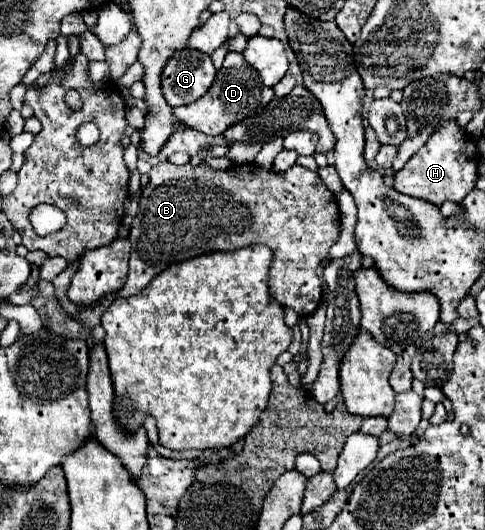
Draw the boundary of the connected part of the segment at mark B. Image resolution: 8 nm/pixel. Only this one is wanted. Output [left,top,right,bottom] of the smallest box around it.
[119,162,339,316]

